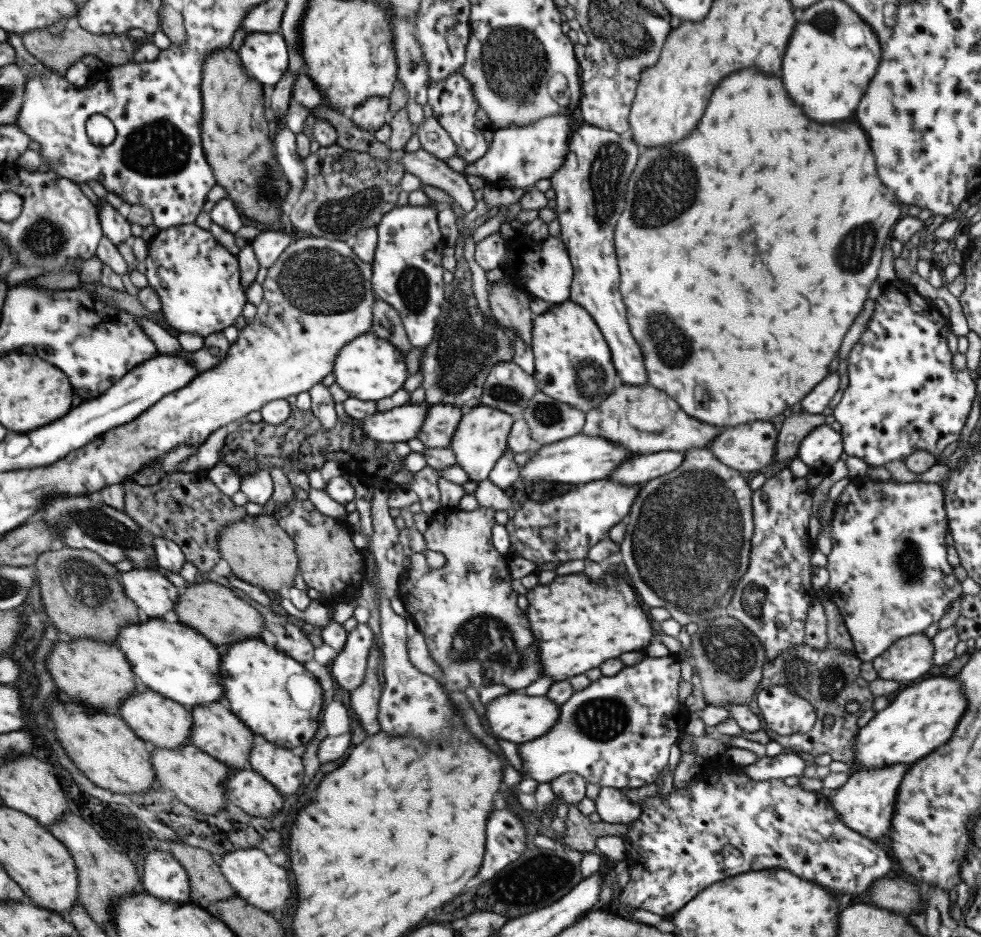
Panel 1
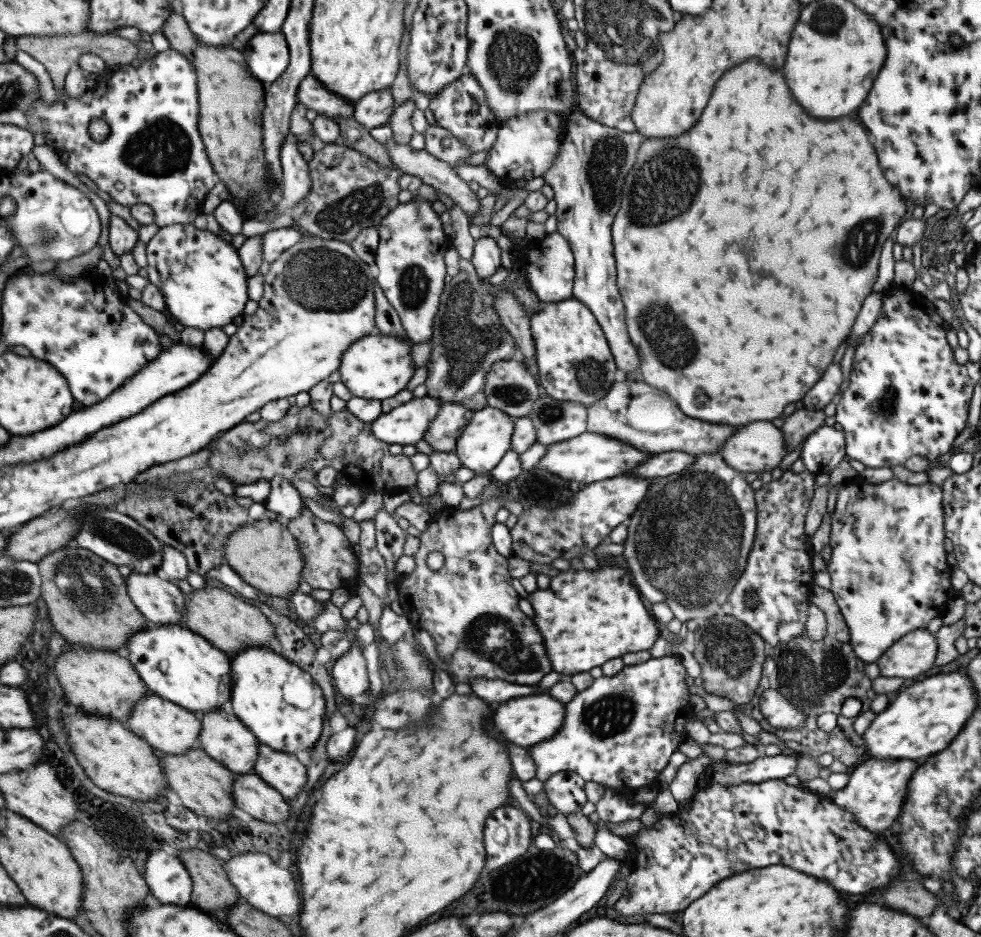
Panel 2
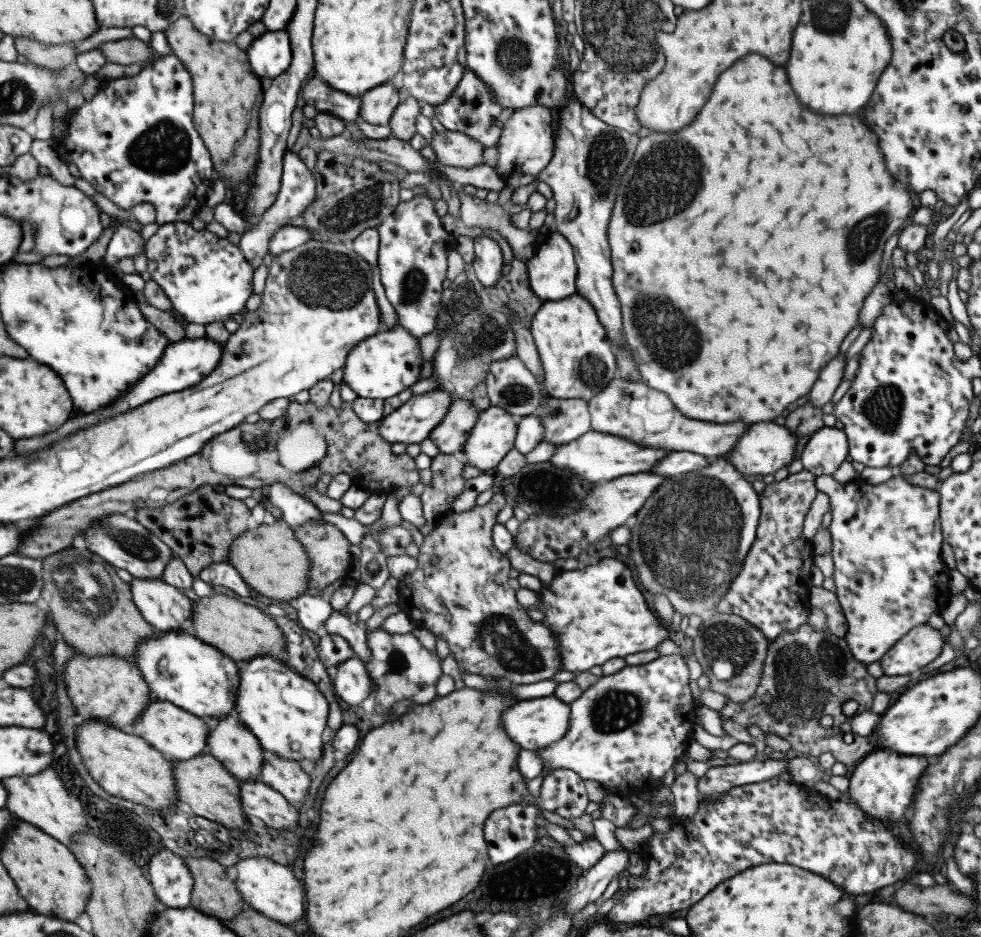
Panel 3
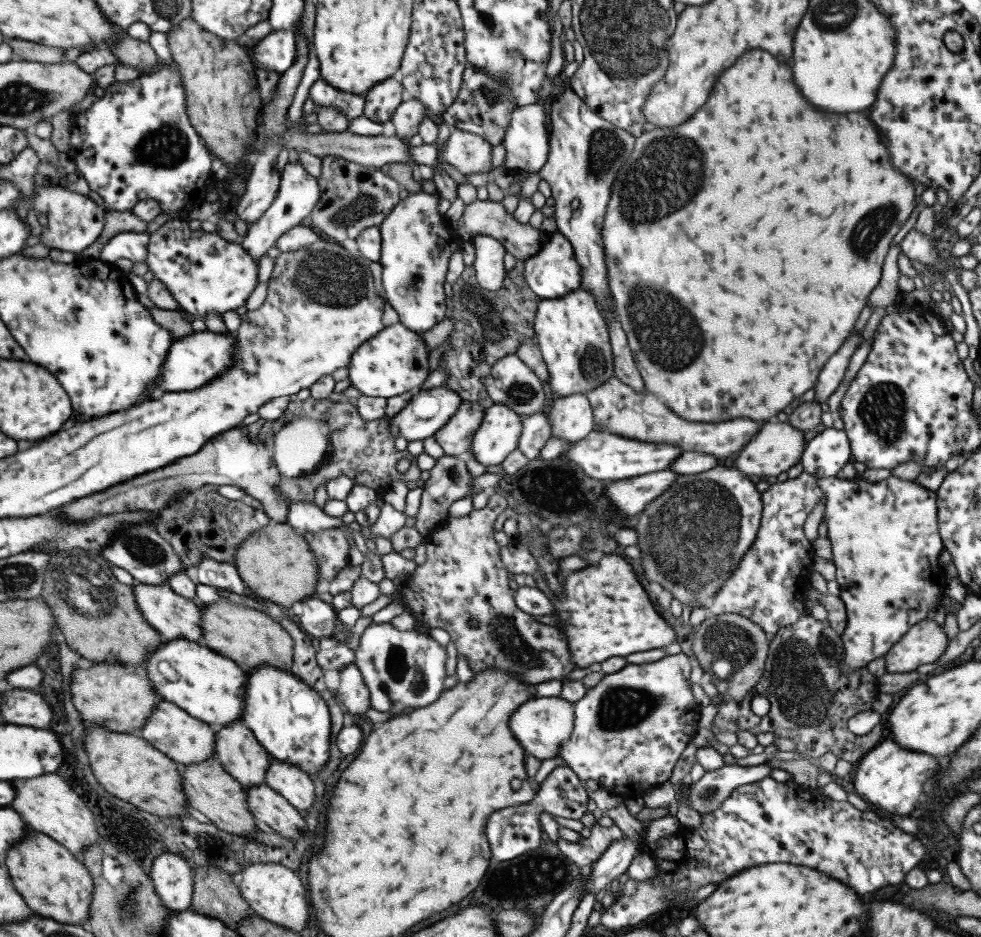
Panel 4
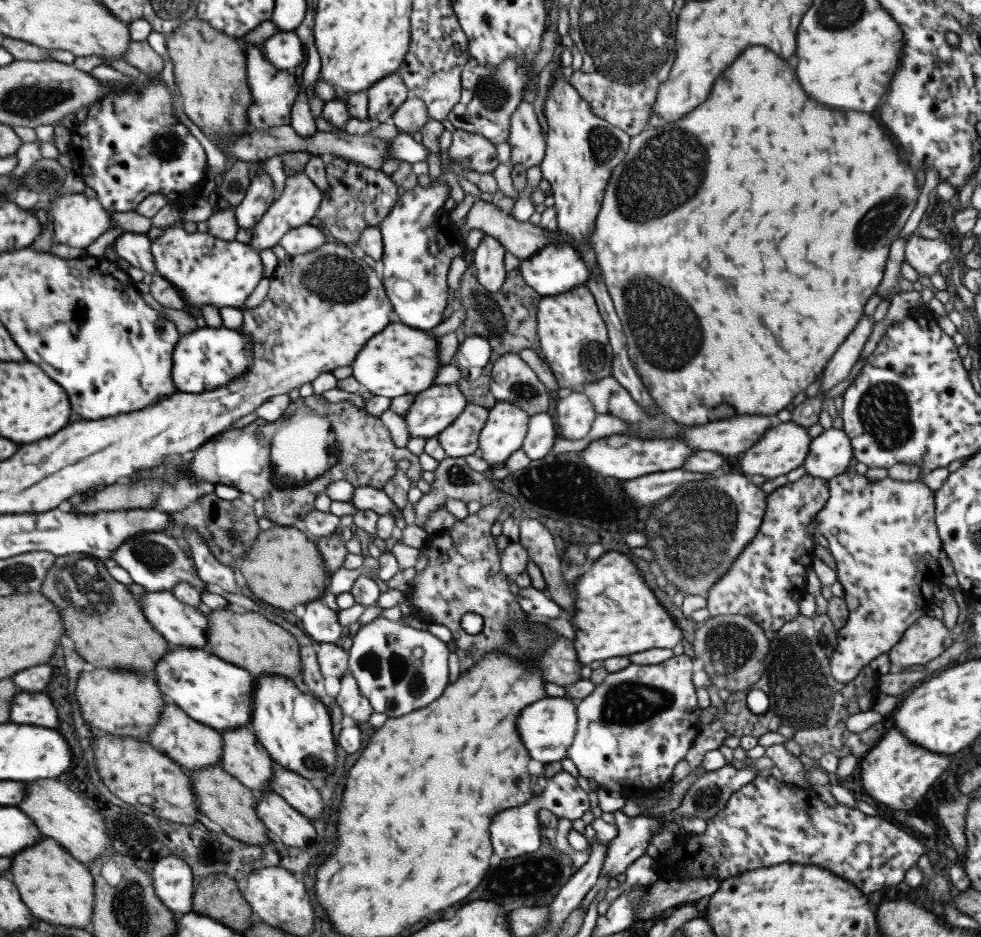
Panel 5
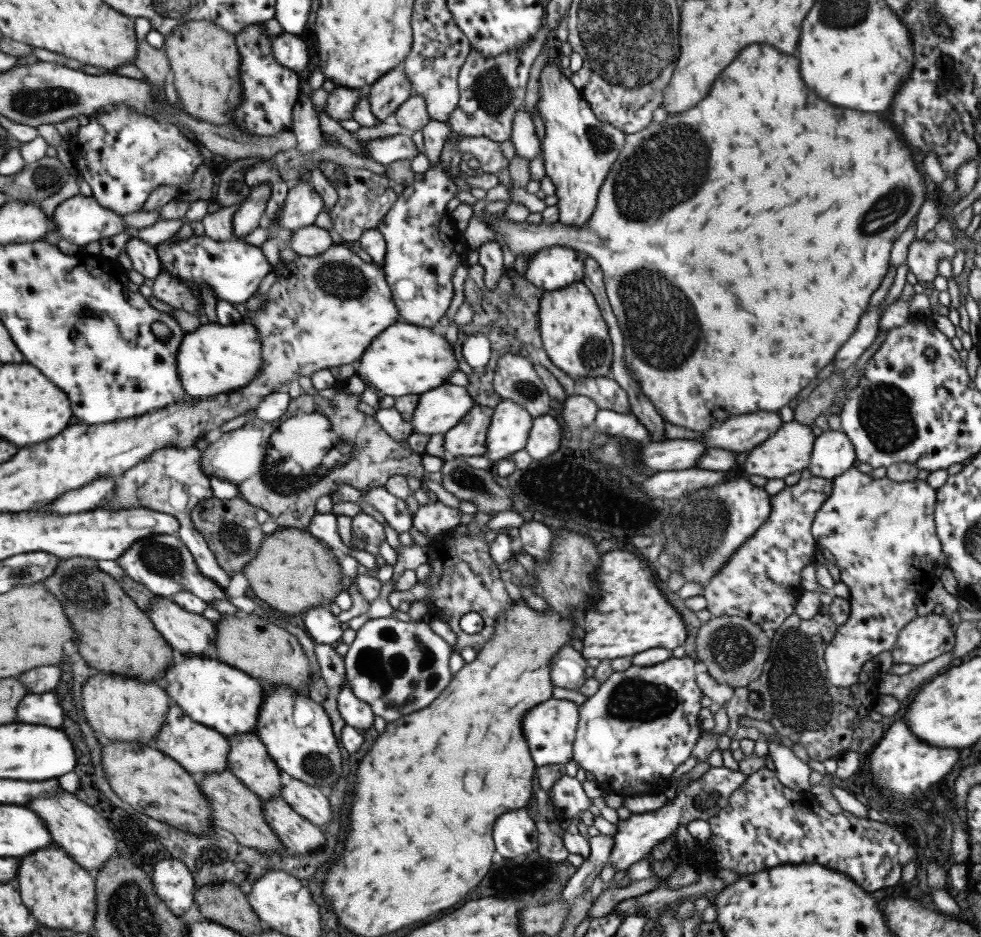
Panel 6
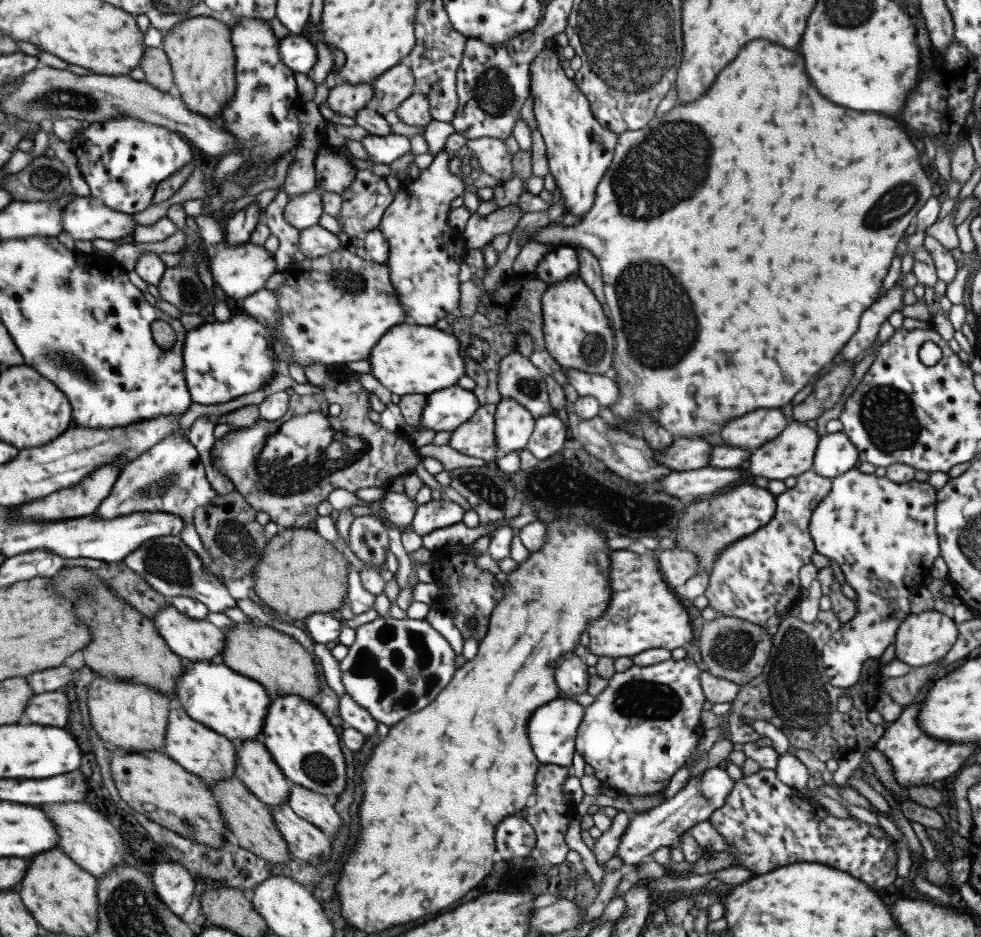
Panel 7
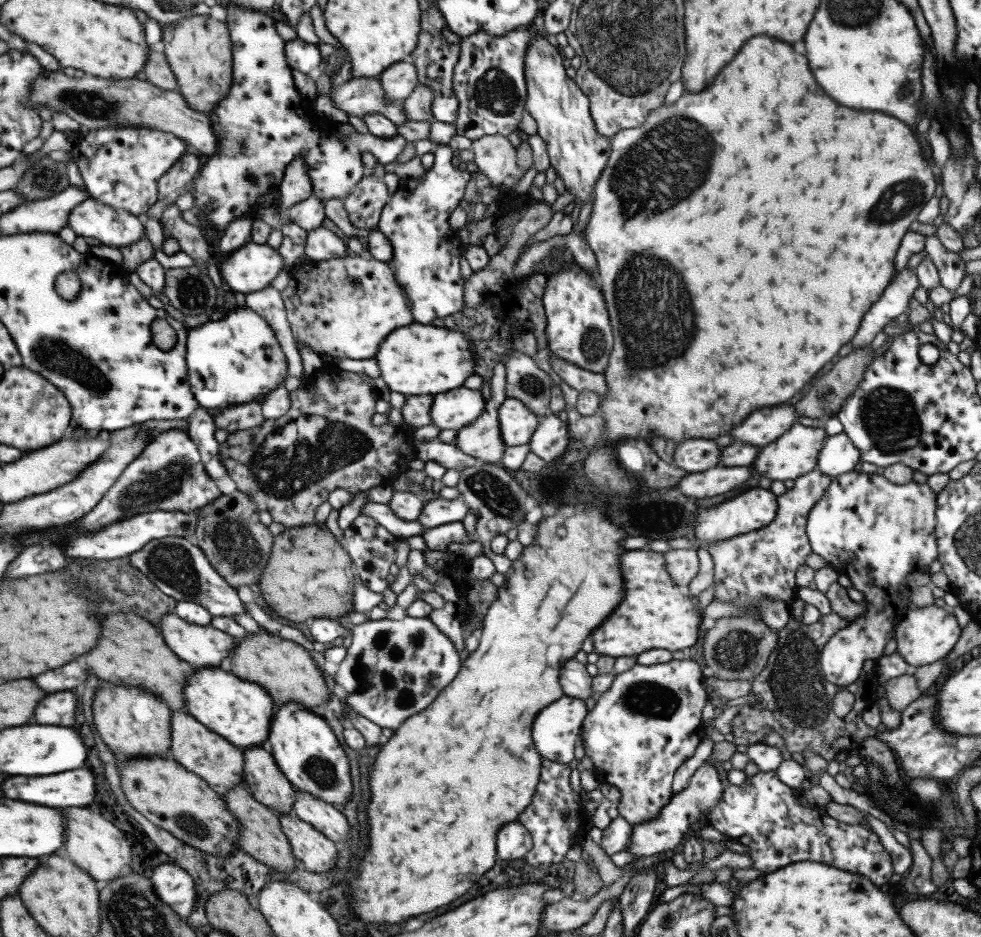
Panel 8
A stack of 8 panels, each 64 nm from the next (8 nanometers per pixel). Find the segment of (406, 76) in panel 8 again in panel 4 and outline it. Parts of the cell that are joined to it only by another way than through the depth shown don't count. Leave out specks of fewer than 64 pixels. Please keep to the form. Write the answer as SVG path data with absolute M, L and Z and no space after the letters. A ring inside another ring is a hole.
M393 77L375 84L364 95L365 107L363 115L368 120L381 125L391 120L394 111L406 97L402 83Z

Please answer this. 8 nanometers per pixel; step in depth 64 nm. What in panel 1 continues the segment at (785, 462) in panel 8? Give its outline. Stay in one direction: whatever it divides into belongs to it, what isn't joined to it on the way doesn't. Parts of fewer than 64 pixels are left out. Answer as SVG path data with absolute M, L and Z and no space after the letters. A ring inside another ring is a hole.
M770 421L722 428L708 449L726 466L748 474L773 463L778 433Z

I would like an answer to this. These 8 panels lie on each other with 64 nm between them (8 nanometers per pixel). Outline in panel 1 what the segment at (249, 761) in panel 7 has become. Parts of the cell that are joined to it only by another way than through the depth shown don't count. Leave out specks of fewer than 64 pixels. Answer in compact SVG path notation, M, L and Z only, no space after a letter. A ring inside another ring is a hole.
M219 700L206 706L189 708L193 716L193 727L191 728L190 744L196 745L206 754L212 755L220 762L231 768L244 770L249 768L250 749L254 743L254 733L236 717L231 710L224 708Z

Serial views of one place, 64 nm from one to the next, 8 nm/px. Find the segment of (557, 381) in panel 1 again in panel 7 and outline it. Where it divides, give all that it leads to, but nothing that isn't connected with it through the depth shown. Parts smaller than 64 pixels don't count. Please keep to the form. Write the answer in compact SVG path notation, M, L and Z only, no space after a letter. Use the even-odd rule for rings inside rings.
M578 275L566 282L554 282L544 291L541 305L545 348L554 360L562 368L610 376L615 350L613 329L603 304L584 280Z

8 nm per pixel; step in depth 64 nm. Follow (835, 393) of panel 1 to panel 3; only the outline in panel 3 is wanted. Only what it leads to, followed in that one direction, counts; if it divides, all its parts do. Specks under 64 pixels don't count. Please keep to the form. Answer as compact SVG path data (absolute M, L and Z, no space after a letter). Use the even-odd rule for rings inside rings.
M842 353L840 356L836 356L836 358L832 358L828 362L826 370L820 372L820 378L814 384L808 400L812 404L812 408L820 410L824 404L828 404L831 401L832 395L836 392L836 388L842 382L844 369L847 364L845 360L845 354Z

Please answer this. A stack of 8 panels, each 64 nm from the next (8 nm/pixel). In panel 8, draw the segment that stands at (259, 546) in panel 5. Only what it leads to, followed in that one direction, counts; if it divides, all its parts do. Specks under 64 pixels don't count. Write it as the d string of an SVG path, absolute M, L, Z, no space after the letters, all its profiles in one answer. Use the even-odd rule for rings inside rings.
M313 523L285 528L275 536L258 588L278 615L300 623L312 618L337 619L352 612L354 583L352 559L346 549L328 529Z

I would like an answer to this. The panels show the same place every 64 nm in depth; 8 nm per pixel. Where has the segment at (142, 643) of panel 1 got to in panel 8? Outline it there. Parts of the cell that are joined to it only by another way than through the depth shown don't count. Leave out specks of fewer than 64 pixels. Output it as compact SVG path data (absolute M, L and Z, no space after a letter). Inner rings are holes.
M220 667L197 668L184 687L185 711L240 750L264 746L275 711L268 692Z

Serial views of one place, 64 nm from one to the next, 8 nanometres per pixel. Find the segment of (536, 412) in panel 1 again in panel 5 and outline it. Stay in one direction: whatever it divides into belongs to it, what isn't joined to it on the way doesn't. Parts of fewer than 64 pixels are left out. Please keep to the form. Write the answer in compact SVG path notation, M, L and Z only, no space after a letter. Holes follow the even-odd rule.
M580 390L562 394L558 404L553 405L551 413L558 416L556 424L560 430L559 436L564 436L568 440L586 437L597 416L594 405Z

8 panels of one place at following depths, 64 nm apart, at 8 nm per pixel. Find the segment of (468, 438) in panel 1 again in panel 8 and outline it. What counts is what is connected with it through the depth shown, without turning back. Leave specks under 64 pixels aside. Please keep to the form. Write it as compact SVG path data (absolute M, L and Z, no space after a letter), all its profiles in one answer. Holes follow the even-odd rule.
M512 397L505 398L498 412L504 444L507 447L528 445L541 418L521 400Z

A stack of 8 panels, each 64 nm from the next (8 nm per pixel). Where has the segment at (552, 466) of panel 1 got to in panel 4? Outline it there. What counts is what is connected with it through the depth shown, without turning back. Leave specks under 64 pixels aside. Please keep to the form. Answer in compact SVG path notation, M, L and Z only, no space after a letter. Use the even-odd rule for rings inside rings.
M592 431L586 438L574 442L575 445L569 451L562 454L564 460L568 459L573 464L581 466L582 470L586 470L588 476L596 478L596 480L623 480L631 477L640 477L651 472L668 470L669 466L681 456L684 450L679 446L669 445L666 443L644 442L636 439L626 438L608 431Z

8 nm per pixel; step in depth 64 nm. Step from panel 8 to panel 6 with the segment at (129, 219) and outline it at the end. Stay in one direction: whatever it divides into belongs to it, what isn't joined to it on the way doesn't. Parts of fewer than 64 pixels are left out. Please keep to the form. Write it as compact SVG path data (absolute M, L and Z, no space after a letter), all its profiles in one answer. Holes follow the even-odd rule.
M81 194L74 195L68 200L60 203L56 208L53 217L56 224L56 237L65 238L72 244L77 244L82 247L90 242L96 242L101 238L110 238L124 231L123 216L118 215L108 208L104 208L98 203L93 196L82 196Z

